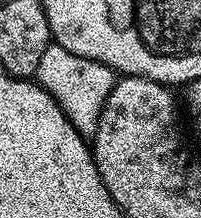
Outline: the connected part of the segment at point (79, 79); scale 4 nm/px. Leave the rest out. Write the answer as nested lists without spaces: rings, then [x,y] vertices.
[[[50,42],[47,50],[43,50],[43,58],[39,61],[35,77],[36,83],[40,84],[43,90],[47,90],[51,98],[55,98],[71,126],[75,126],[77,133],[86,138],[95,134],[99,114],[107,102],[107,94],[111,94],[118,79],[118,73],[103,62],[79,58],[79,54],[71,54],[71,50],[63,50],[63,46],[55,42]]]

